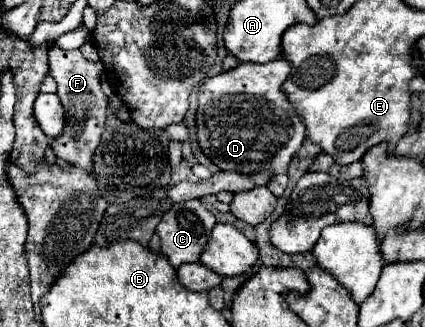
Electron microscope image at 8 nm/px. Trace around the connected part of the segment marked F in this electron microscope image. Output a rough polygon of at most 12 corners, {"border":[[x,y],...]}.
{"border":[[49,49],[65,109],[55,157],[93,169],[107,95],[101,61]]}

